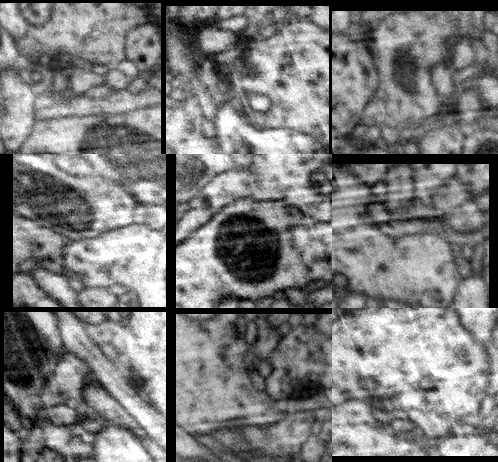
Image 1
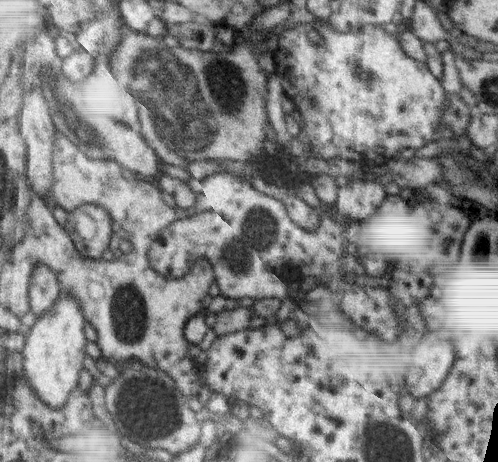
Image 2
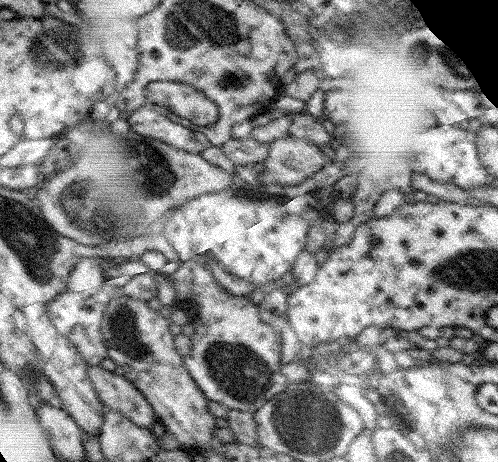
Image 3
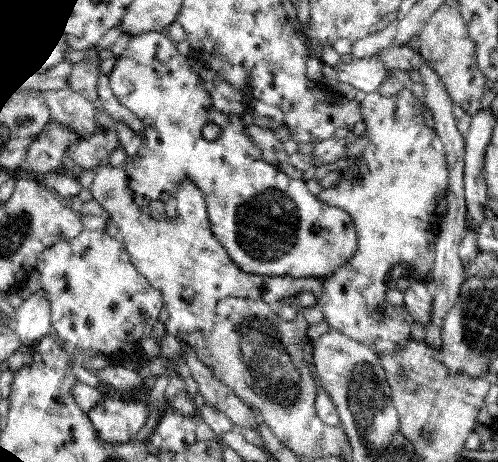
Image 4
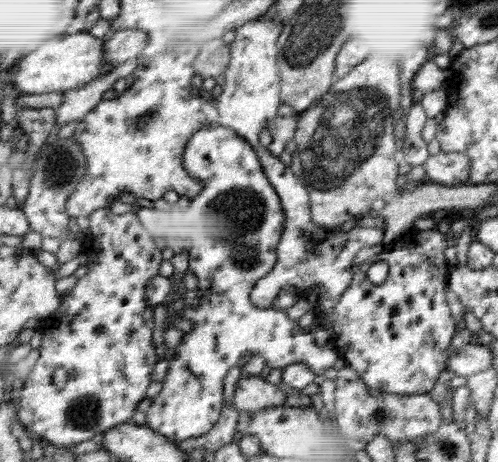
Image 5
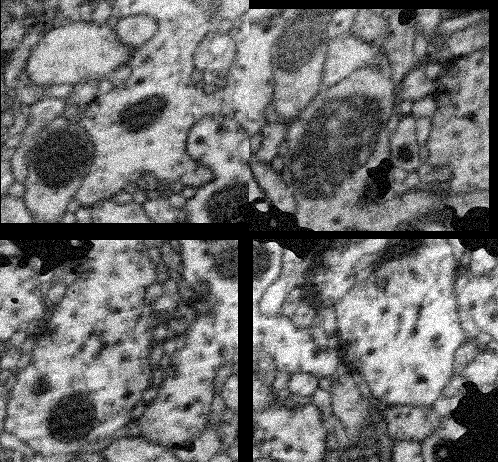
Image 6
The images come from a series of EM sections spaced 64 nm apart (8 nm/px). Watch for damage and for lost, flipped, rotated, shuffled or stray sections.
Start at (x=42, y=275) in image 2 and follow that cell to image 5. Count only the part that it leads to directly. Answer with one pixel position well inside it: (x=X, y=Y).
(x=127, y=43)

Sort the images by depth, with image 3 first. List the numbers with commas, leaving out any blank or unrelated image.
3, 2, 6, 5, 1, 4

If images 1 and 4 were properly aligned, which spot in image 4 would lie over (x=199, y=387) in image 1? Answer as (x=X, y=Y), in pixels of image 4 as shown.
(x=400, y=173)

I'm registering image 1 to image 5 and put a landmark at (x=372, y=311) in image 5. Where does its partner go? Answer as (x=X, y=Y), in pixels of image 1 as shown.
(x=300, y=100)

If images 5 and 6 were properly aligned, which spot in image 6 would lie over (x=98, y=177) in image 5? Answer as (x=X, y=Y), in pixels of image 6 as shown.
(x=98, y=168)

